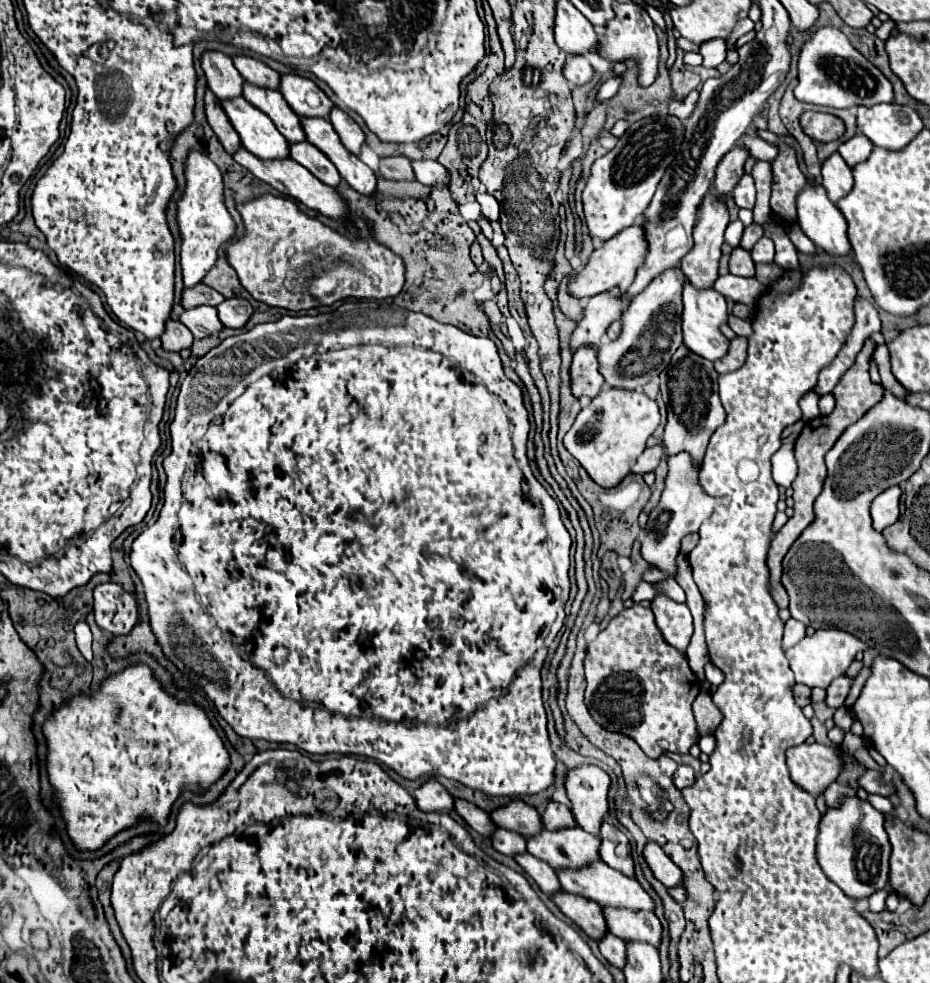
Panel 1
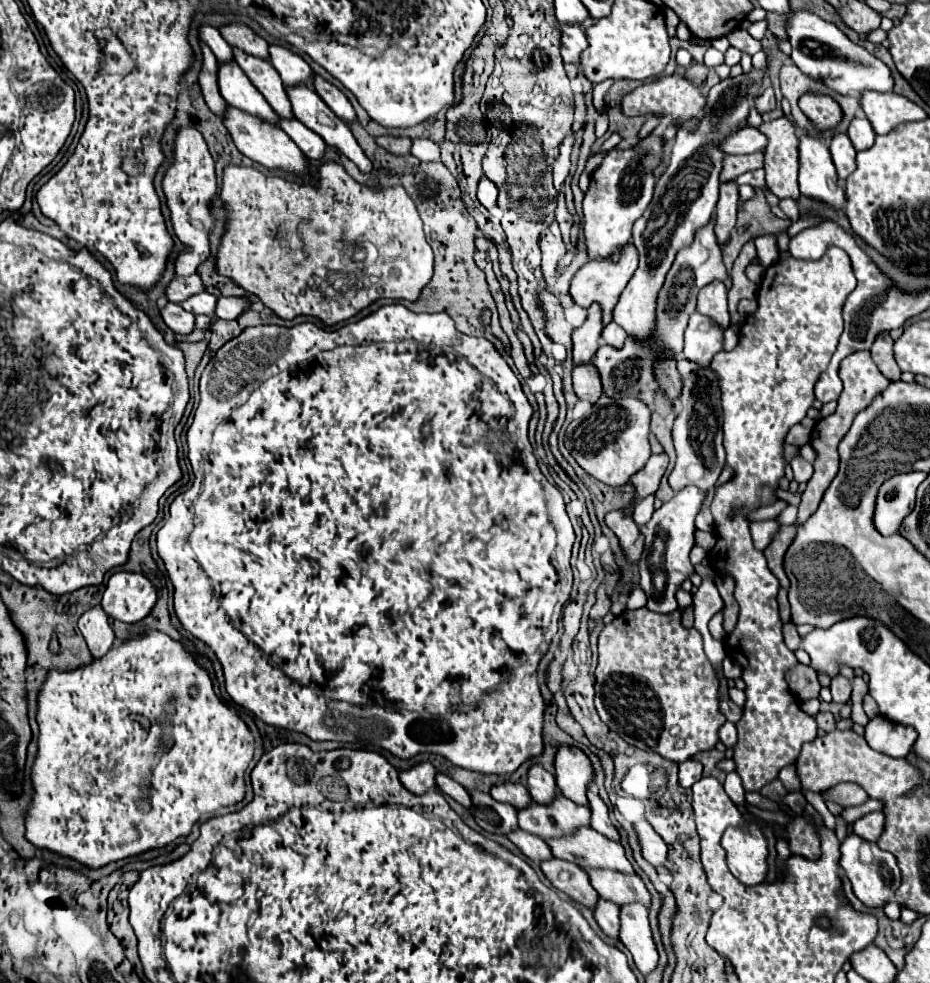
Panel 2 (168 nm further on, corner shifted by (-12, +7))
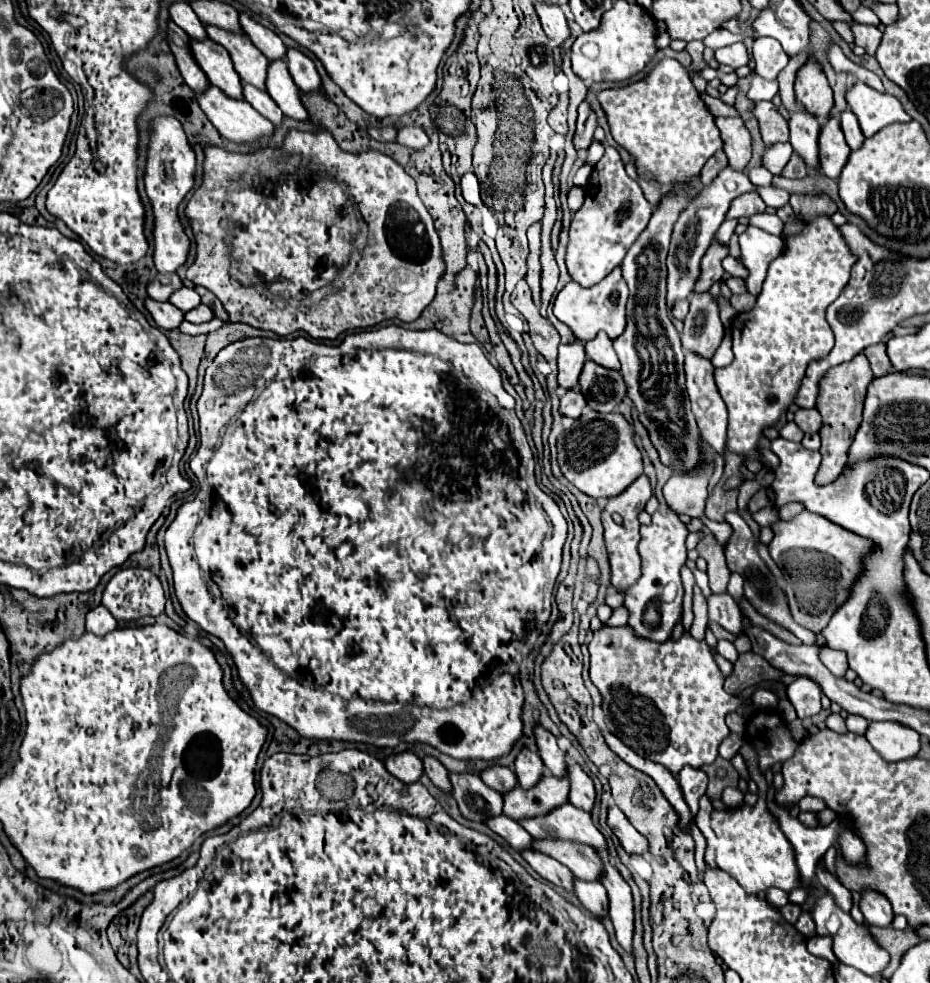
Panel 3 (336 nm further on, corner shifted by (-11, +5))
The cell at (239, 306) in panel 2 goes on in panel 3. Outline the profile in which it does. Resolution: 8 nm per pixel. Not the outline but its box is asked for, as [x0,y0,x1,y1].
[185,305,215,323]

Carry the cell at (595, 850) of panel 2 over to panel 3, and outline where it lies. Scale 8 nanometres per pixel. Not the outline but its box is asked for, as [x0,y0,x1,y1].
[519,803,607,851]

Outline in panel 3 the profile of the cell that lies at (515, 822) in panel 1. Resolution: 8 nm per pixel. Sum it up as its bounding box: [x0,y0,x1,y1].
[481,767,517,795]

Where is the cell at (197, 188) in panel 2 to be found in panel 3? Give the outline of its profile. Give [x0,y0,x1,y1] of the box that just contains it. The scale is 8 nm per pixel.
[145,117,195,273]

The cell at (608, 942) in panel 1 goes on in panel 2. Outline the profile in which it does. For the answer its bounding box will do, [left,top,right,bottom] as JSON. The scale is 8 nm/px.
[594,897,620,939]

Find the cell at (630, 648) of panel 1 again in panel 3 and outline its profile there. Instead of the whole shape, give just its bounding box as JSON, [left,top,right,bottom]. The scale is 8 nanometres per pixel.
[589,625,741,775]

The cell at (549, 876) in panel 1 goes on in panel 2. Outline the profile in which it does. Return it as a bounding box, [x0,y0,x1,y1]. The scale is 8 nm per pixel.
[508,829,552,861]

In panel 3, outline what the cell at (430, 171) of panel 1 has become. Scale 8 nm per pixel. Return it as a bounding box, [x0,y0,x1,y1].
[397,127,429,151]

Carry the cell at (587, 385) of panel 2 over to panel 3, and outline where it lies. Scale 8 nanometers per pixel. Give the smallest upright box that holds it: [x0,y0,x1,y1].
[561,389,587,419]

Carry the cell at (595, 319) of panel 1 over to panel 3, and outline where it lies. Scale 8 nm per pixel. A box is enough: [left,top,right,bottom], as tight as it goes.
[557,341,587,387]

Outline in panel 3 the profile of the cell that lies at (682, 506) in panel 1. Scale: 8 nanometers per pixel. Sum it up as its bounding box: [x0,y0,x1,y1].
[625,507,689,641]

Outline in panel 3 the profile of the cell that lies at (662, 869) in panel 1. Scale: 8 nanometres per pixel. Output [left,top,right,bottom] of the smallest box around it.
[607,803,649,855]

